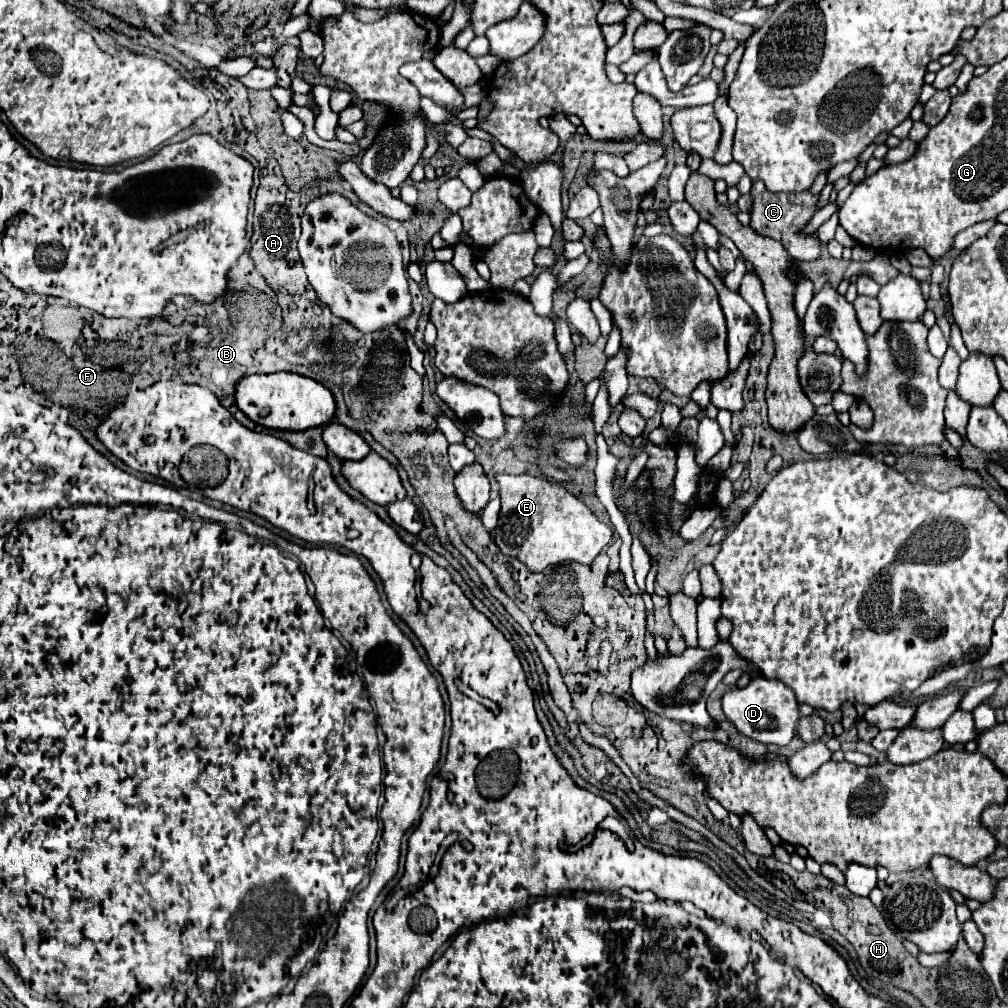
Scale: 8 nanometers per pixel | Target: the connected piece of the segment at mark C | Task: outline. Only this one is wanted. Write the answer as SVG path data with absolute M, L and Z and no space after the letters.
M760 180L752 182L752 210L750 210L750 226L768 238L778 240L790 256L798 256L800 260L818 260L820 258L820 240L816 234L802 234L804 226L812 220L818 208L820 194L806 192L768 192Z

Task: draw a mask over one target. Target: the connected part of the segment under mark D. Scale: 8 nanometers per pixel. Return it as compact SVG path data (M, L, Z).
M760 676L752 678L752 682L746 688L730 688L722 698L722 710L738 732L762 744L776 746L786 746L796 736L796 726L800 720L794 690L782 684L780 680L768 680Z

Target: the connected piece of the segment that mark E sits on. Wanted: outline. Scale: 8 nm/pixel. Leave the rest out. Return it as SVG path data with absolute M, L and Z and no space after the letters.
M502 472L496 474L496 482L500 488L498 494L502 500L502 510L500 510L498 526L494 530L494 542L502 554L518 558L520 562L526 564L530 572L542 572L544 568L566 562L566 560L590 564L602 552L602 548L606 548L612 542L610 526L598 522L596 516L588 510L588 506L580 502L576 496L572 496L564 486L540 476L530 476L530 474L510 476Z

